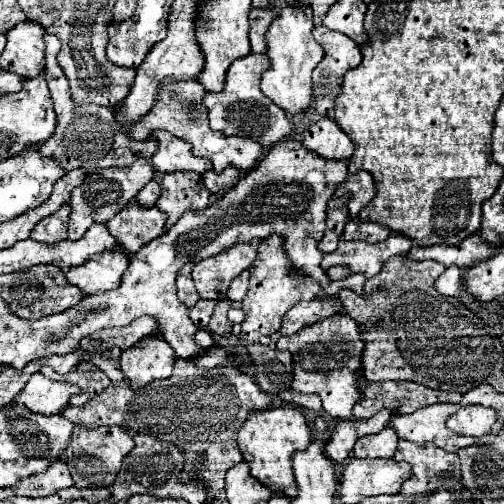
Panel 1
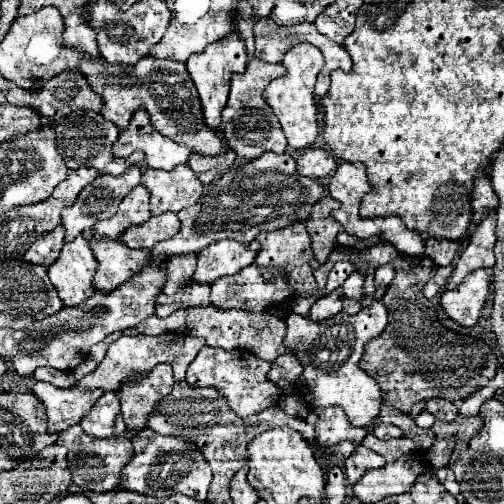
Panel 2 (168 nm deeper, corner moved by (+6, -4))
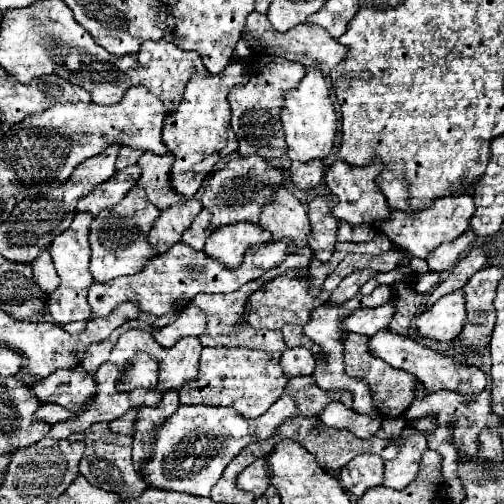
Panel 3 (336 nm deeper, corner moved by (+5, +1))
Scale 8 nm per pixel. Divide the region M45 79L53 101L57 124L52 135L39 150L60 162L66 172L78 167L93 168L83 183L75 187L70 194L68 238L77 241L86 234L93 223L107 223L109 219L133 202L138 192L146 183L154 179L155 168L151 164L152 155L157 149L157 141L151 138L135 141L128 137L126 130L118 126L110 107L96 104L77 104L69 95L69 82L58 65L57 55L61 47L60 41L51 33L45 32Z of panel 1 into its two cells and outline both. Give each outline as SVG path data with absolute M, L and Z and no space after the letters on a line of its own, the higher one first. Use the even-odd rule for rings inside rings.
M45 32L45 79L47 80L50 96L53 101L57 124L52 135L44 143L39 144L39 150L44 155L51 156L60 162L66 172L78 167L93 169L131 167L140 157L151 160L157 149L157 141L151 138L145 141L135 141L128 137L126 130L118 126L115 115L110 107L96 104L77 104L69 95L69 82L58 65L57 55L61 47L60 41L51 33Z
M143 157L137 159L131 167L108 167L89 171L83 183L75 187L70 194L67 240L77 241L84 237L93 223L107 223L109 219L115 218L115 215L133 202L134 197L145 187L146 183L154 179L154 171L151 160Z

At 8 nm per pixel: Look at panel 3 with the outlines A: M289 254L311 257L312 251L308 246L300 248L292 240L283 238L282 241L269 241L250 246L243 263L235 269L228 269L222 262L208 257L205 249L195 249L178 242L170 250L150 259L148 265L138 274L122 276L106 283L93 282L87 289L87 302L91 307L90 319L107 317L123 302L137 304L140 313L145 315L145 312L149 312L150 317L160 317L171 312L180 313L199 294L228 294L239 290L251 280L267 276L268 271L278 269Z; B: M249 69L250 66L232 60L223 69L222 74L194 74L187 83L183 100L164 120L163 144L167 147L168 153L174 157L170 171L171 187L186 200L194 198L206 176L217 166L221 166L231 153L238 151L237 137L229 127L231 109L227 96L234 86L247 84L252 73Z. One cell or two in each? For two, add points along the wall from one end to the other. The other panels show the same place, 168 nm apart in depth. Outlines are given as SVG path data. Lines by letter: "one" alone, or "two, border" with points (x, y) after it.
A: one
B: one

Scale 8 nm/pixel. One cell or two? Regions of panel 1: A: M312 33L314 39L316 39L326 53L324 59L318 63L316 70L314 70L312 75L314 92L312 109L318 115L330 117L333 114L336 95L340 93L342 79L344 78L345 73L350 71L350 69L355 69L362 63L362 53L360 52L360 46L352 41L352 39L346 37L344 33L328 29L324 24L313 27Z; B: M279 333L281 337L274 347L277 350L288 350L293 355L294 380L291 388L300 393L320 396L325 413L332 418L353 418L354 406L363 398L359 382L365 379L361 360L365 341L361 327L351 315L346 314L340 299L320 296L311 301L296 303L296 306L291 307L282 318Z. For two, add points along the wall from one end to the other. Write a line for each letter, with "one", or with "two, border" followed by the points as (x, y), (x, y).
A: one
B: two, border (343, 311), (338, 311), (321, 320), (304, 325), (292, 334), (281, 336)

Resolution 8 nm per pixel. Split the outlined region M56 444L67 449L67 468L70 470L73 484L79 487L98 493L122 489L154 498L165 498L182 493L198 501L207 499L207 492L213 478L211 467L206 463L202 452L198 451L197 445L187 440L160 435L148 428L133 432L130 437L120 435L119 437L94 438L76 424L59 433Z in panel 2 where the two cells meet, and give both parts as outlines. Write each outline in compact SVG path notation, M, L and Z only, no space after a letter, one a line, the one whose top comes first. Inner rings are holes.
M79 424L59 433L56 444L67 449L67 468L73 484L98 493L117 489L118 482L121 482L121 469L134 455L134 446L129 436L94 438L93 435L86 434Z
M148 428L138 430L130 435L134 446L134 455L130 462L121 469L121 482L117 489L139 492L154 498L165 498L182 493L198 501L207 499L212 470L208 466L197 445L173 436L164 436Z

